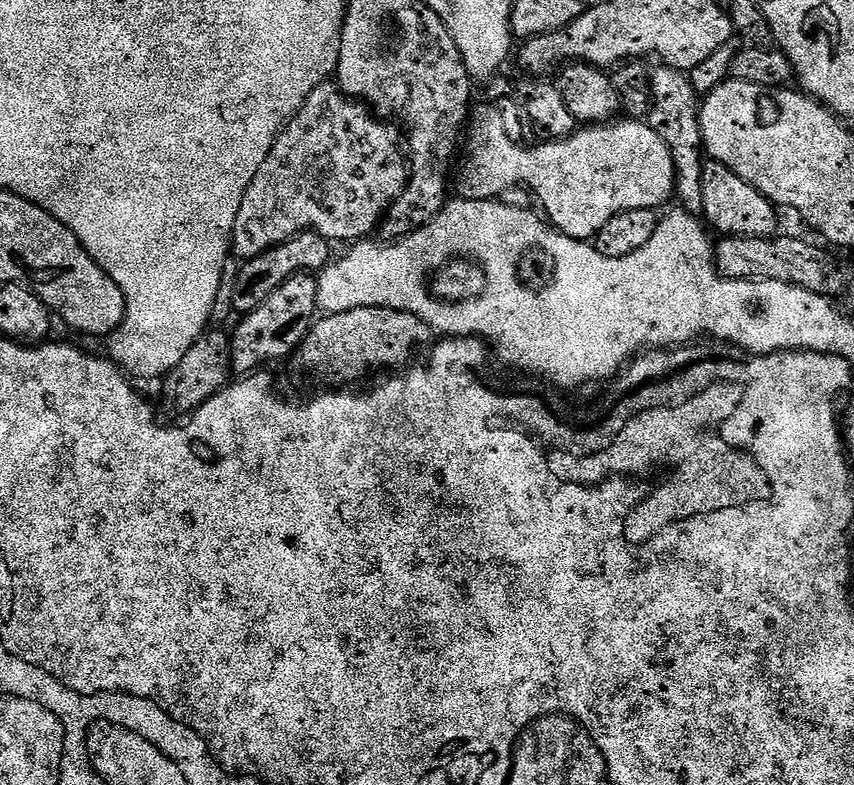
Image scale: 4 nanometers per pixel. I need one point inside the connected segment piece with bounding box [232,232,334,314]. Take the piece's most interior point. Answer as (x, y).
(307, 253)

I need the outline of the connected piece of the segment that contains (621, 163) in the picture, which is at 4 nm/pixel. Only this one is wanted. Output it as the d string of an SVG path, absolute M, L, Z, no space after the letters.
M477 103L471 109L466 125L466 135L462 140L462 151L458 156L458 167L454 172L454 188L458 191L459 199L462 200L494 200L503 197L503 192L511 190L515 184L525 184L530 191L536 195L538 203L544 207L543 215L546 217L547 223L555 228L557 232L561 232L564 236L569 236L575 240L591 241L602 230L602 226L606 226L606 222L610 222L610 218L614 218L614 214L625 212L626 210L642 210L643 208L659 209L659 204L664 204L669 199L673 199L676 191L676 175L674 174L673 162L670 158L670 150L666 146L666 142L662 142L662 138L658 133L649 126L643 119L620 118L615 122L605 122L595 126L584 126L572 133L565 140L549 140L547 142L537 143L537 148L519 148L506 133L500 129L500 112L492 104Z

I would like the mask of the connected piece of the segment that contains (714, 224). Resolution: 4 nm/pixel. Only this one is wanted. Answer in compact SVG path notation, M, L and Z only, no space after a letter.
M711 158L705 159L702 170L702 206L704 207L702 216L707 227L713 233L720 232L716 234L721 237L771 237L777 231L775 230L777 209L772 201L767 200L757 188L750 186L750 182L738 178L738 174L734 174L726 166Z

